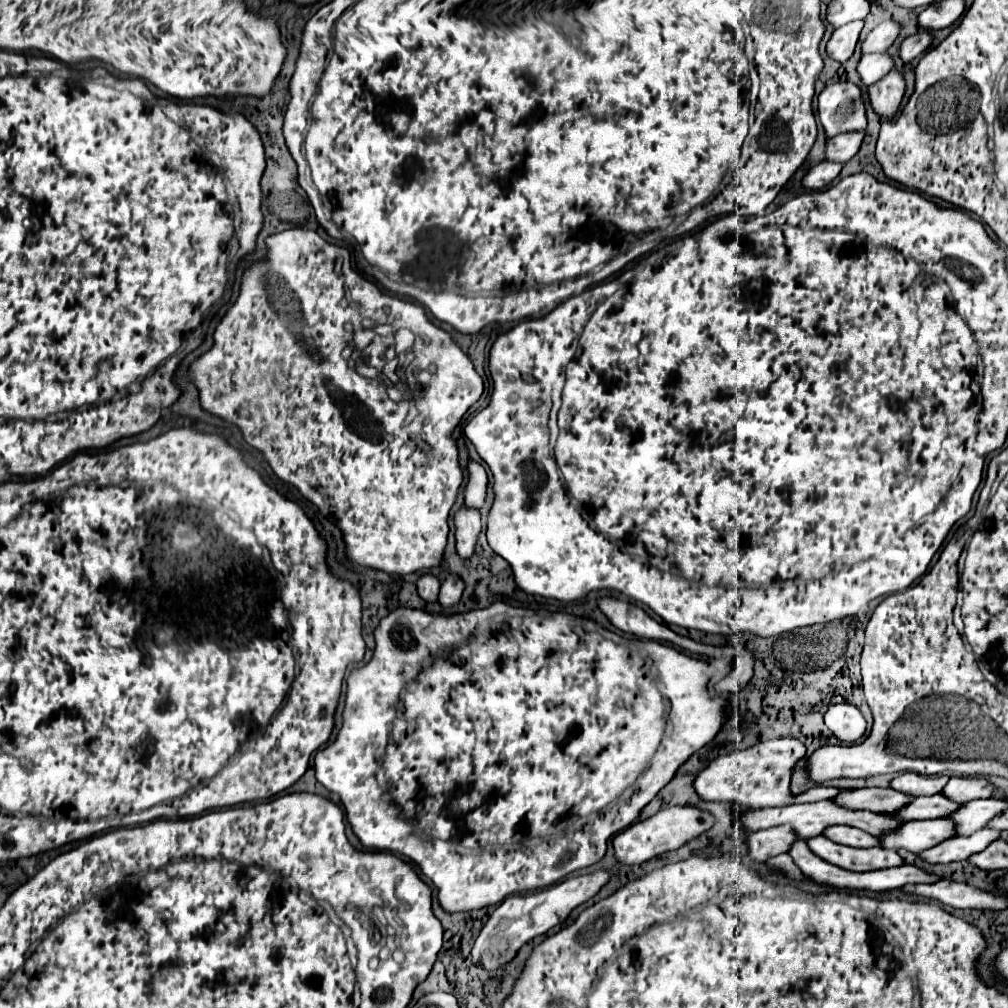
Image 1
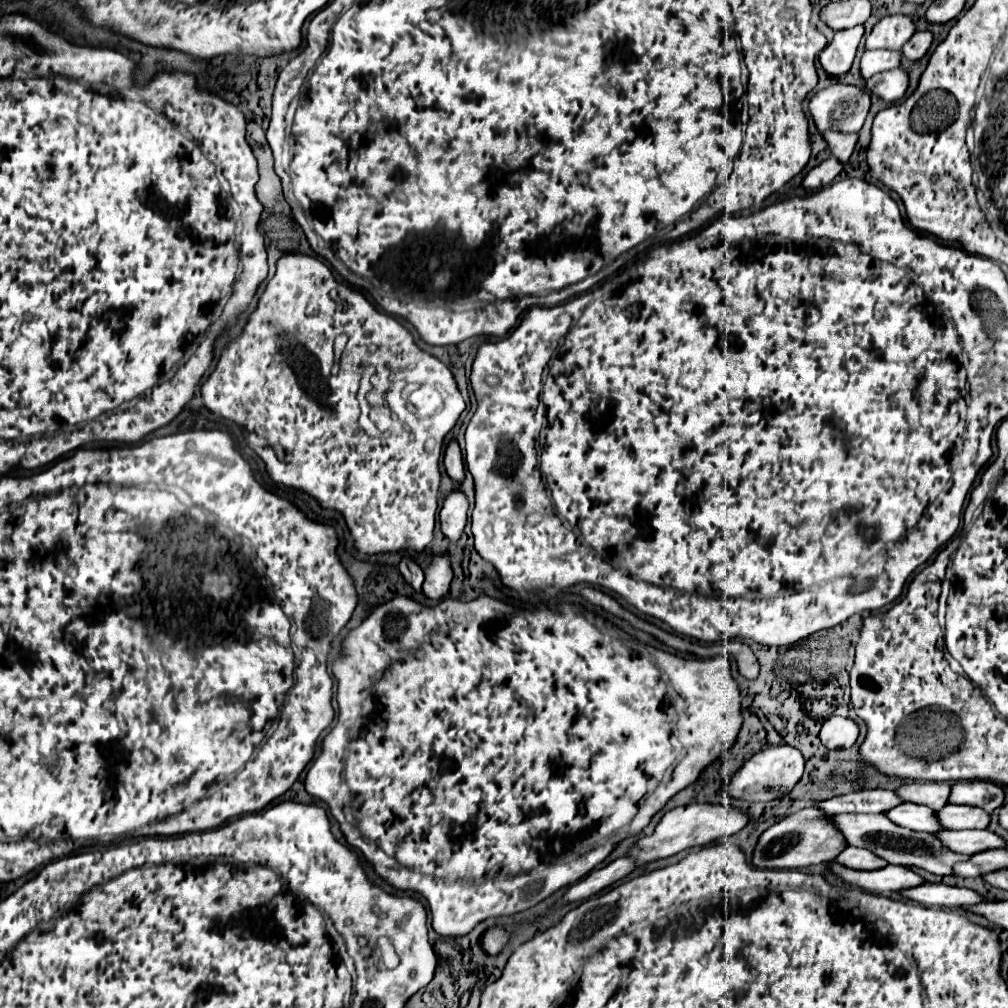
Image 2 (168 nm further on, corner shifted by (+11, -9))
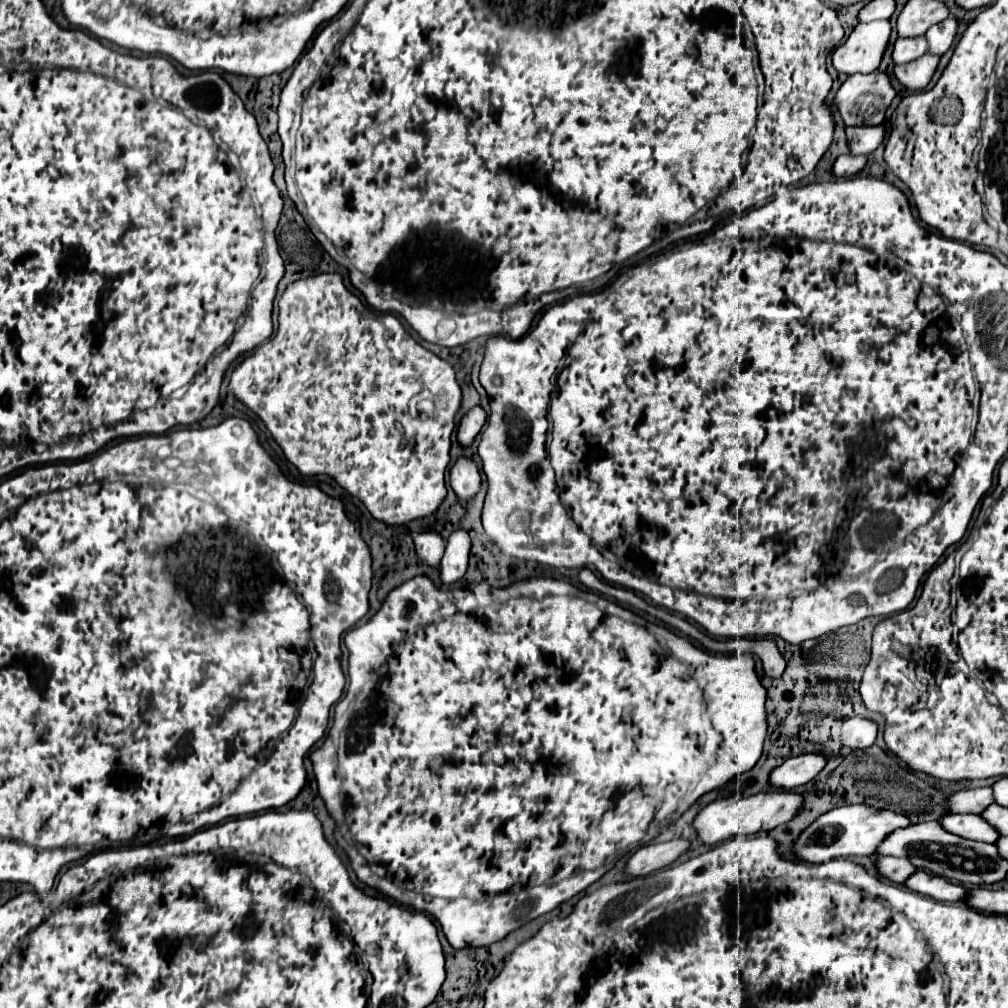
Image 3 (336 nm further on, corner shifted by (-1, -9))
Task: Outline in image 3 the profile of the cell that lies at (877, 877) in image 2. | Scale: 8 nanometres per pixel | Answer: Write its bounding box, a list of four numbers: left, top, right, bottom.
[904,869,966,903]

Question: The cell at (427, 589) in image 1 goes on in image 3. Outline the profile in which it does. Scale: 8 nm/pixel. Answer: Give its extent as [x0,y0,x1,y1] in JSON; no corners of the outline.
[414,533,444,569]

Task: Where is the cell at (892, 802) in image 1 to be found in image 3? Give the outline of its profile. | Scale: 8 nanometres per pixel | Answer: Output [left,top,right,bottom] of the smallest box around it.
[938,815,1000,843]

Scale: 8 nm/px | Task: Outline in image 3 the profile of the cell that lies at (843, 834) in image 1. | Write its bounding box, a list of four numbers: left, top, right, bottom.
[872,855,916,883]

